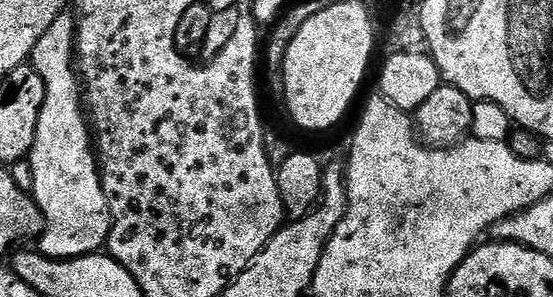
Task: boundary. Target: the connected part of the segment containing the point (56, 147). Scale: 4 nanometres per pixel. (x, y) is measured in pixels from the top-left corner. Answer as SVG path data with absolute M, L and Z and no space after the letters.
M56 24L43 33L33 48L30 65L45 80L45 104L37 120L37 136L29 161L33 168L30 193L43 214L43 232L38 249L47 258L80 258L102 251L111 231L111 209L99 175L99 159L93 145L93 130L85 113L85 94L77 73L74 25Z

